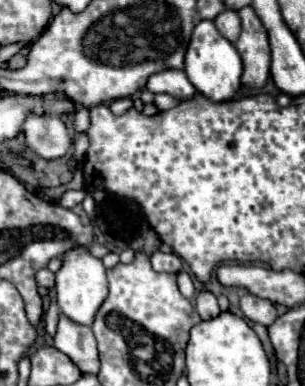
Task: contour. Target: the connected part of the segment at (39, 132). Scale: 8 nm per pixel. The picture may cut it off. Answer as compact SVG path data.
M28 112L24 120L24 136L26 136L26 146L46 160L64 156L72 144L68 128L60 120L60 116L50 112L40 116Z

